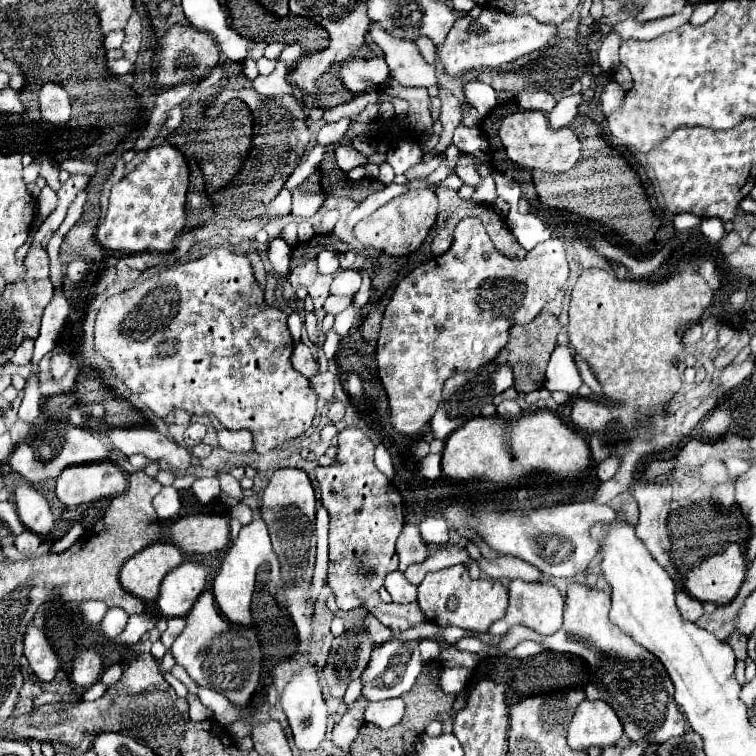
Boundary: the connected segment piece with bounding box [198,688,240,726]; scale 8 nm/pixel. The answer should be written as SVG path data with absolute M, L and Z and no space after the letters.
M200 688L198 692L200 696L200 702L212 710L214 718L228 726L232 722L238 722L240 720L240 714L236 714L236 706L232 706L232 702L228 702L228 698L224 698L224 694L218 694L214 690L208 690L208 688Z

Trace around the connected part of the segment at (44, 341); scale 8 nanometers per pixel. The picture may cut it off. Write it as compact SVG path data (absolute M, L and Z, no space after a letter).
M56 288L52 300L48 302L44 316L42 316L42 328L40 328L40 336L36 338L36 348L34 348L34 360L42 360L44 354L48 354L60 338L60 332L64 328L64 322L68 318L68 300L64 298L62 290Z

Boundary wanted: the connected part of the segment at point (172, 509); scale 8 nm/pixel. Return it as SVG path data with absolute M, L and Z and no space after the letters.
M164 486L154 496L154 508L156 508L160 520L172 518L180 510L180 496L178 496L178 492L172 486Z

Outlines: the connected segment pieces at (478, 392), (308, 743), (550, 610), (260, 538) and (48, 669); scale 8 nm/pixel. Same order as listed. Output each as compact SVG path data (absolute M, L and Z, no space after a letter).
M488 364L488 366L482 366L478 368L476 372L466 372L466 374L456 374L452 376L448 382L446 382L446 388L444 388L444 398L430 422L432 426L432 432L436 438L448 438L456 428L460 428L464 424L464 420L470 420L470 418L476 418L480 416L480 406L492 402L492 398L496 394L502 394L504 390L512 388L514 380L512 380L512 370L510 366L496 366L496 364Z
M306 666L304 670L300 670L290 684L284 688L282 694L282 708L288 716L290 728L292 728L292 736L294 736L294 744L298 750L306 752L306 750L316 750L326 734L326 720L328 720L328 710L322 698L322 688L320 688L320 680L318 680L318 670L314 666Z
M512 580L508 584L508 610L506 616L498 622L494 622L488 628L488 634L492 636L502 636L506 634L512 626L516 624L524 624L540 634L554 634L560 626L562 626L562 614L564 614L564 598L558 592L556 586L548 584L548 582L524 582L524 580Z
M256 518L250 524L242 526L236 542L226 552L226 556L222 560L222 566L220 566L220 570L214 578L214 586L212 586L212 594L216 598L216 604L220 606L220 610L224 612L224 616L232 624L248 626L252 622L250 602L252 602L252 594L254 594L254 586L256 586L256 572L264 562L268 562L272 566L272 570L280 570L278 568L278 558L272 550L272 544L270 544L266 522L262 518Z
M30 622L26 634L24 634L24 656L28 658L34 674L40 682L52 682L58 674L58 658L54 650L50 648L44 632Z

